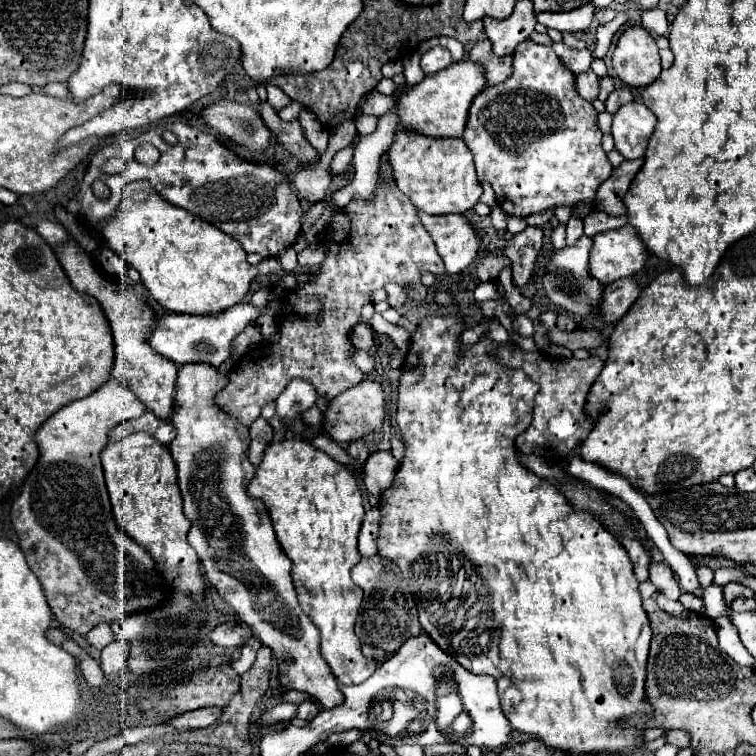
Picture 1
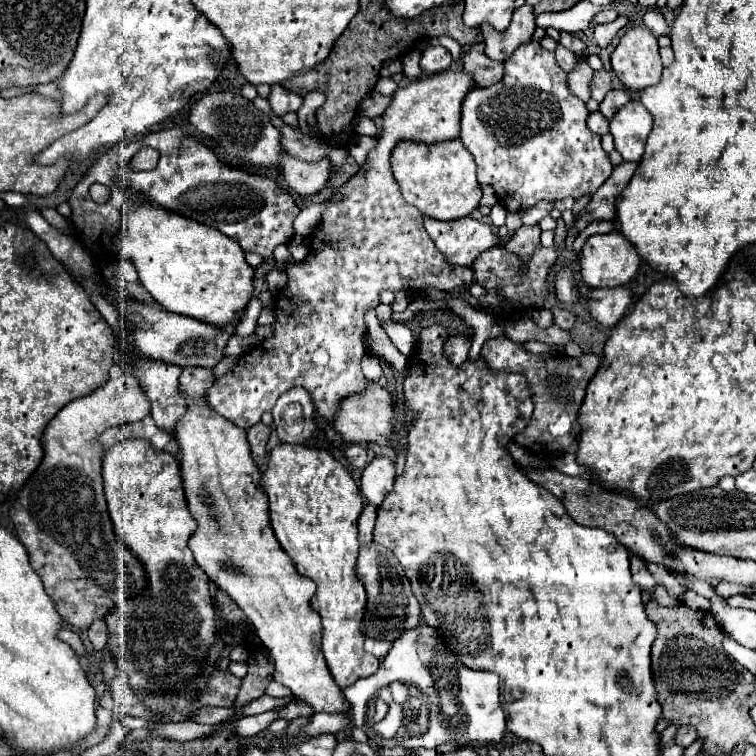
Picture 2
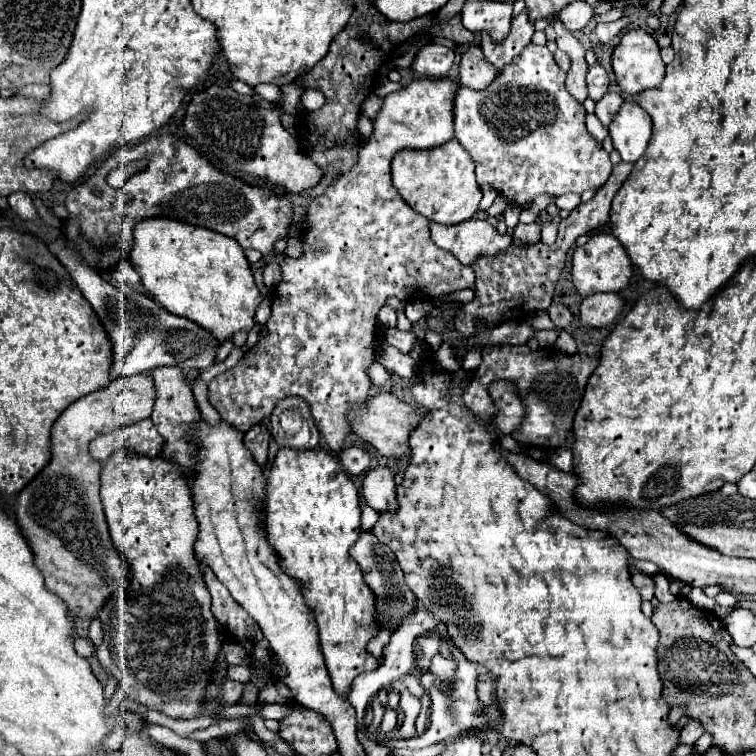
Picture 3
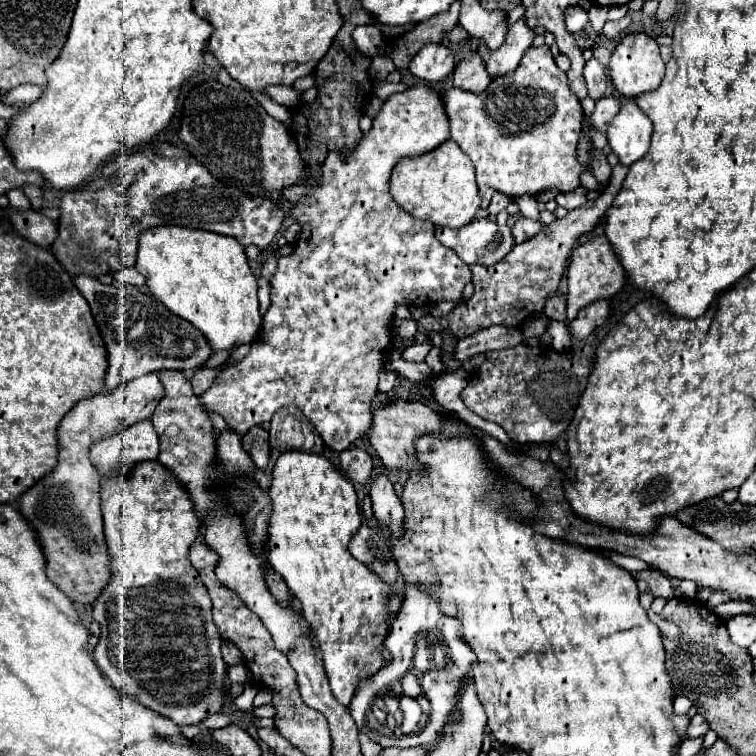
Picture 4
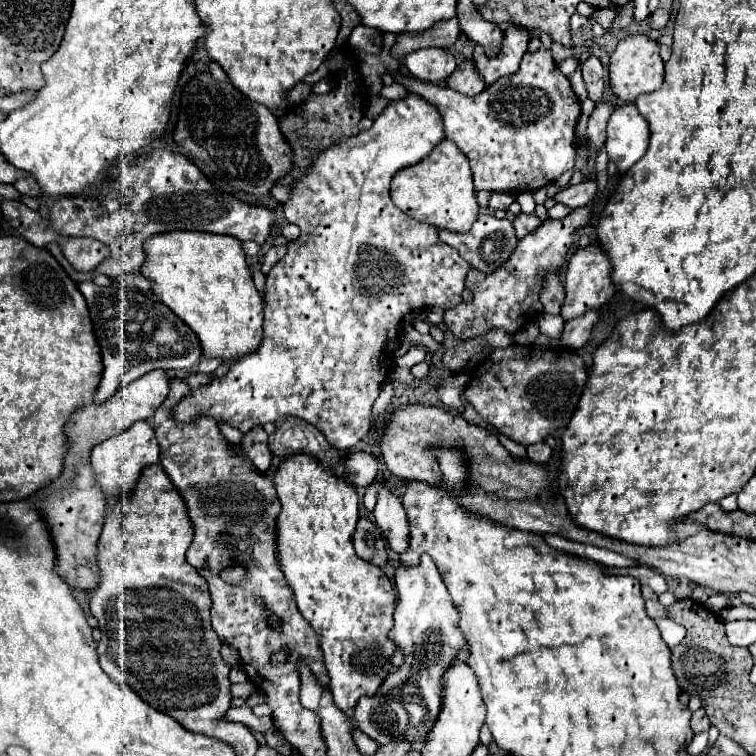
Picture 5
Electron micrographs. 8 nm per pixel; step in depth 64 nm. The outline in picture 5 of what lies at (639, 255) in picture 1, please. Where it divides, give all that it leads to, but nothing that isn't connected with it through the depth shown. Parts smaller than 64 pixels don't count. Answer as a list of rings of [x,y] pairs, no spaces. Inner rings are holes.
[[[590,244],[586,248],[578,248],[572,254],[572,258],[566,266],[564,288],[566,288],[566,302],[562,306],[564,320],[572,320],[592,308],[600,308],[614,296],[616,286],[612,284],[612,278],[610,278],[610,260],[608,260],[608,254],[602,252],[600,244]]]

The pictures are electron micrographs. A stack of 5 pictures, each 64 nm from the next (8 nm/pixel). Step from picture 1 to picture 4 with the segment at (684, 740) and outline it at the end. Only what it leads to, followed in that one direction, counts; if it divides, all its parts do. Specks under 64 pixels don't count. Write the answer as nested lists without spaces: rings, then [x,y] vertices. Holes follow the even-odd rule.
[[[696,714],[690,724],[688,724],[688,730],[686,730],[686,736],[688,738],[698,738],[698,736],[704,736],[708,732],[708,722],[704,720],[704,716]]]

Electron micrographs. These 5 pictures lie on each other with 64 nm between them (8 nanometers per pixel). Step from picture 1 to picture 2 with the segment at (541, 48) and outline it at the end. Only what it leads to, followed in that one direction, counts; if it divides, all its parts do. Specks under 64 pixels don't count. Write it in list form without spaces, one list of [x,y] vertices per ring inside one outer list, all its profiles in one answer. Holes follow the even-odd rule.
[[[528,42],[528,44],[522,44],[520,48],[516,48],[516,52],[508,58],[506,62],[506,74],[504,78],[490,86],[490,88],[476,88],[472,90],[466,100],[464,100],[464,106],[462,106],[462,132],[460,132],[460,140],[462,144],[470,150],[470,154],[474,156],[476,160],[476,166],[478,166],[478,182],[480,184],[490,184],[494,190],[496,190],[496,196],[498,196],[498,202],[508,210],[508,212],[526,212],[530,208],[534,208],[540,200],[548,200],[548,202],[556,202],[556,200],[562,200],[562,198],[580,198],[580,196],[592,196],[596,192],[598,186],[602,186],[606,182],[606,178],[612,174],[612,164],[608,160],[608,154],[602,150],[600,146],[600,136],[590,132],[588,130],[588,124],[586,124],[586,118],[590,114],[590,110],[586,108],[586,104],[582,100],[576,100],[576,96],[572,96],[572,92],[568,92],[568,84],[566,84],[566,72],[558,66],[556,58],[554,58],[554,52],[542,48],[540,44],[536,42]]]

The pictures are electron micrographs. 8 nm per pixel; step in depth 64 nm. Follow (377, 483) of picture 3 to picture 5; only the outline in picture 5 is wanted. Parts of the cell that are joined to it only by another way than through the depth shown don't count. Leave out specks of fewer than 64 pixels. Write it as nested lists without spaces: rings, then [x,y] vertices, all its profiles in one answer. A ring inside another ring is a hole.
[[[382,486],[378,490],[376,496],[376,508],[374,508],[374,520],[380,526],[380,530],[384,532],[388,546],[394,552],[404,552],[408,548],[408,520],[406,520],[406,510],[400,502],[400,498],[396,498],[390,488]]]

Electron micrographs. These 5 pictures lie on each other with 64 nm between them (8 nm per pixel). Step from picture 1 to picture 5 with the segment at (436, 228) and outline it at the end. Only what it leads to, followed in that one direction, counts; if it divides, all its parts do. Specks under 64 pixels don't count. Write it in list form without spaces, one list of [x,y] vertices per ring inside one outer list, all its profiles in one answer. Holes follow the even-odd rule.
[[[480,216],[468,232],[460,234],[460,232],[450,232],[450,230],[440,230],[438,236],[442,242],[452,246],[472,268],[476,268],[480,272],[494,272],[496,268],[500,268],[510,258],[510,254],[514,252],[514,248],[518,244],[512,222],[508,218],[498,220],[494,216]]]

